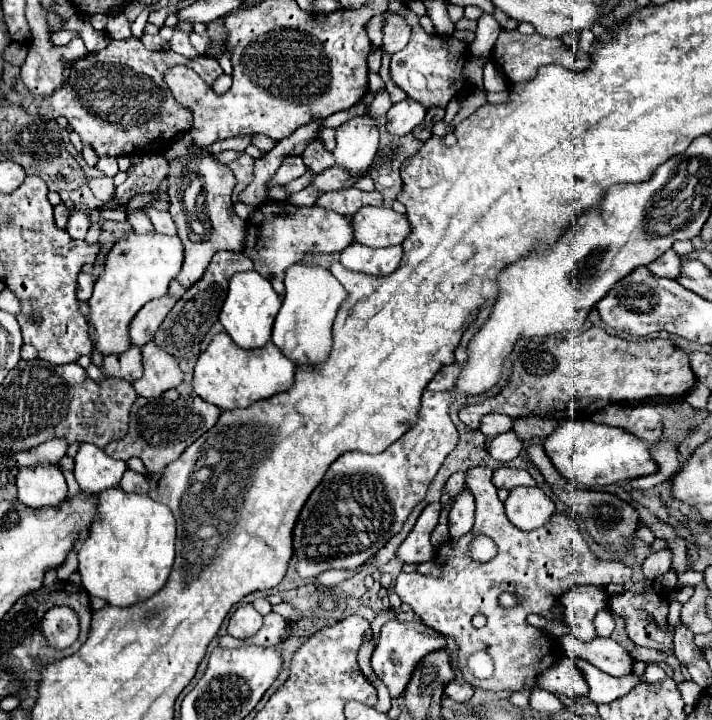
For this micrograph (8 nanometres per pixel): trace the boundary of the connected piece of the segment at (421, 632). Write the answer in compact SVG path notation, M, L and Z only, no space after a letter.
M394 619L394 621L388 621L382 625L376 649L372 653L372 669L386 683L386 687L390 689L390 695L400 697L400 693L406 689L406 685L410 681L410 675L412 675L416 663L424 655L428 655L436 649L442 649L442 647L446 647L446 637L442 633L426 627L420 619L410 621L410 623L400 623Z

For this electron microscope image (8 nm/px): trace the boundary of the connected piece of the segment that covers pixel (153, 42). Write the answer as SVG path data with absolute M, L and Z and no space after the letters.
M142 35L142 45L150 51L162 51L162 49L168 49L168 41L160 39L158 35Z

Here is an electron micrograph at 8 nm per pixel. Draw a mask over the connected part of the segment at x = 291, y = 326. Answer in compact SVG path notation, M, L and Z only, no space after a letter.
M306 263L292 265L286 271L284 283L286 283L286 293L282 299L282 309L274 323L272 343L296 367L300 365L320 367L330 355L332 323L342 299L346 299L346 291L328 269L322 269L318 265L306 265Z

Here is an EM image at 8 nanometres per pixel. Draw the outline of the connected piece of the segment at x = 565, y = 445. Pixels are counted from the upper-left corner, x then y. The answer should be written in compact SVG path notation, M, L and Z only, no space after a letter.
M589 418L558 421L554 433L544 439L542 447L554 467L566 479L584 487L604 487L626 479L646 477L658 471L654 459L648 453L648 445L642 439L618 427L594 423Z

